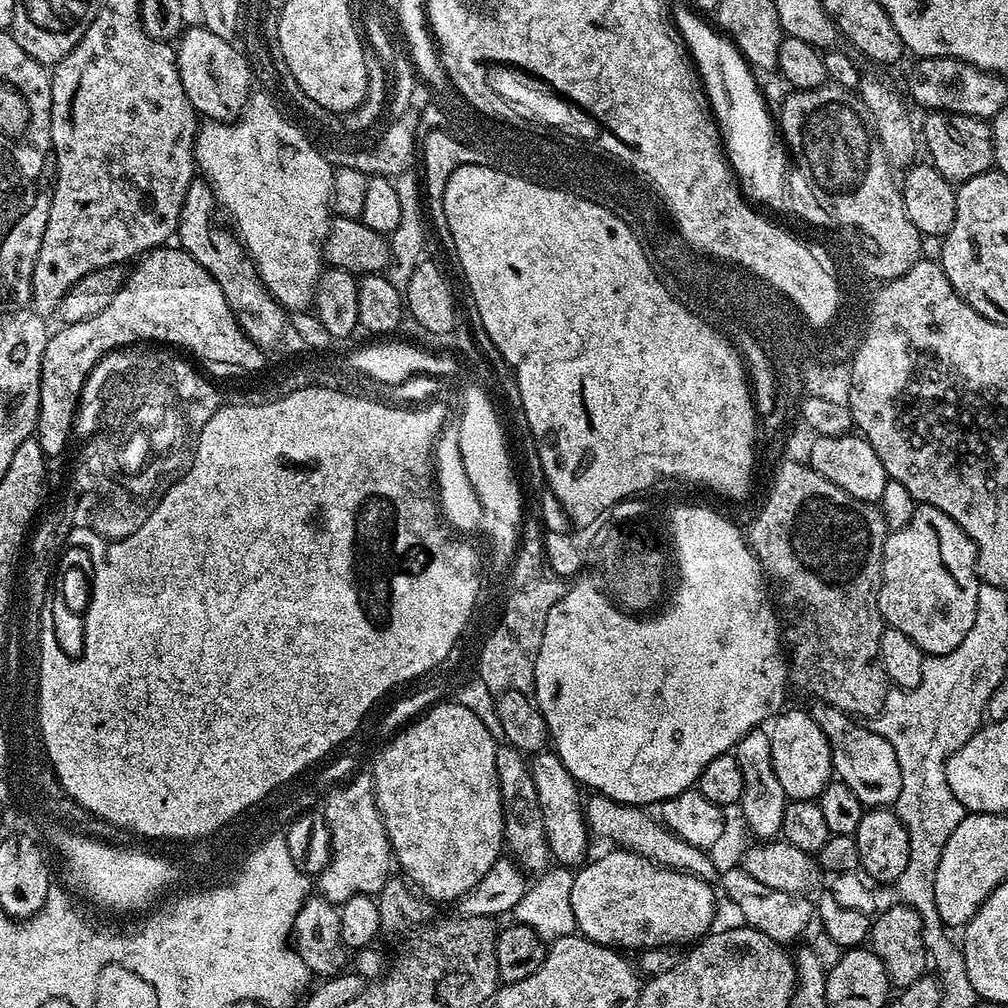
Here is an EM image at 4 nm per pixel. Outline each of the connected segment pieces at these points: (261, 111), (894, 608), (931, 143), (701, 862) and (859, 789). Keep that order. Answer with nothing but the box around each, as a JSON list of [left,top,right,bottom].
[[194,90,334,312],[876,504,981,656],[922,112,994,186],[584,794,718,881],[810,703,902,809]]

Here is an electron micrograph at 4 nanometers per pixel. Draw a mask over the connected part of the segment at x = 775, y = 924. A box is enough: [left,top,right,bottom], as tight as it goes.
[718,866,814,946]

